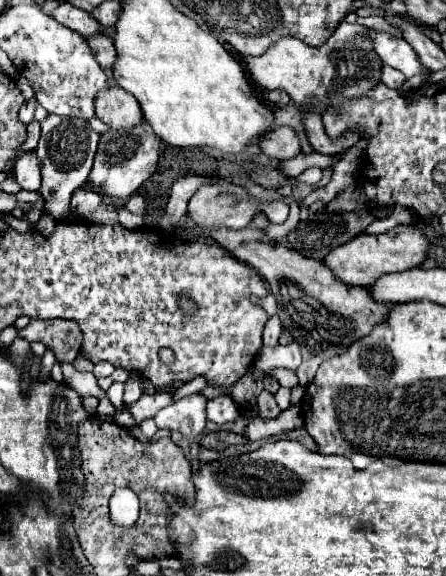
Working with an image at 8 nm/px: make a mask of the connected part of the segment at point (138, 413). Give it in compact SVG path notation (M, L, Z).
M157 392L153 396L147 396L143 394L137 402L133 404L127 404L127 412L133 416L133 420L139 424L147 418L153 418L161 408L173 404L173 398L171 398L171 392Z

